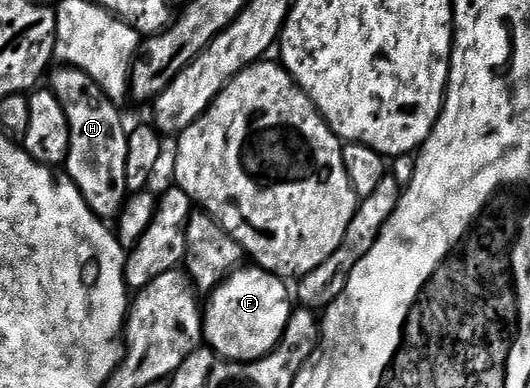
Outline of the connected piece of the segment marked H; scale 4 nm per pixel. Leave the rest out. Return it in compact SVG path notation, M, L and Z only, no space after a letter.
M55 66L49 72L49 90L61 102L65 118L69 118L69 154L65 174L81 190L81 198L104 222L111 222L124 211L129 200L125 166L129 160L128 125L123 125L120 105L107 97L85 74L76 68Z

